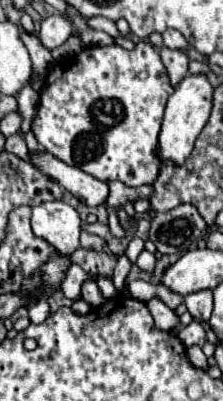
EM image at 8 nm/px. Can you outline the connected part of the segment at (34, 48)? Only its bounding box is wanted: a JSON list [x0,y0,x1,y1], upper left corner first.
[20,31,52,77]

